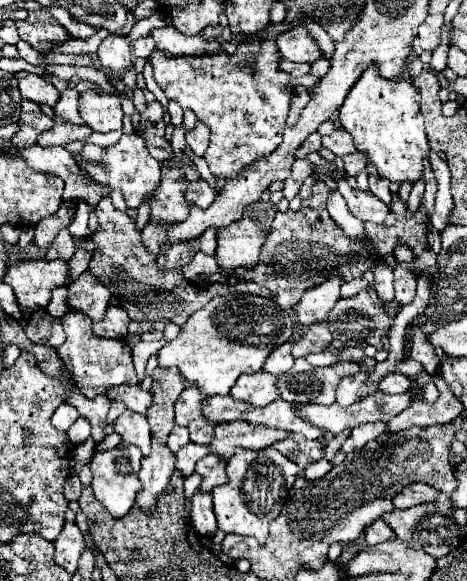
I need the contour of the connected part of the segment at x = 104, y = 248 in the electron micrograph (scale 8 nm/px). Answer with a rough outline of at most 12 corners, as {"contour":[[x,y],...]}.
{"contour":[[93,214],[89,270],[137,322],[185,324],[219,295],[159,270],[135,220]]}

